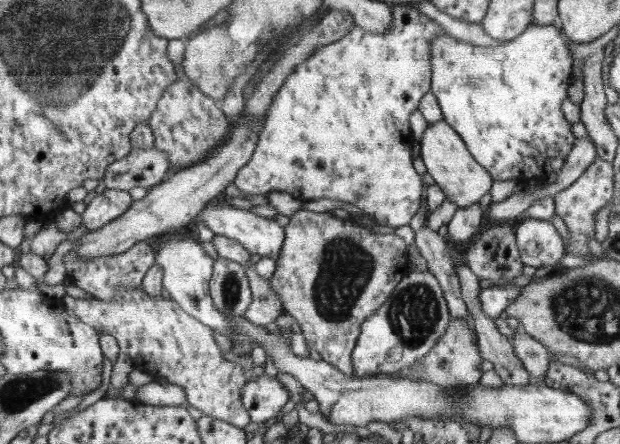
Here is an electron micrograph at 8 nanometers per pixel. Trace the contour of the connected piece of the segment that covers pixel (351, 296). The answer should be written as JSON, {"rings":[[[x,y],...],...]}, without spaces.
{"rings":[[[304,209],[290,217],[285,233],[284,247],[271,278],[272,290],[280,296],[285,311],[300,325],[308,347],[314,348],[323,361],[332,363],[346,375],[356,376],[353,352],[363,323],[395,294],[397,285],[390,285],[392,275],[400,271],[400,277],[406,277],[406,273],[410,273],[408,245],[398,235],[372,233],[356,222],[338,219],[332,212],[314,213]]]}

